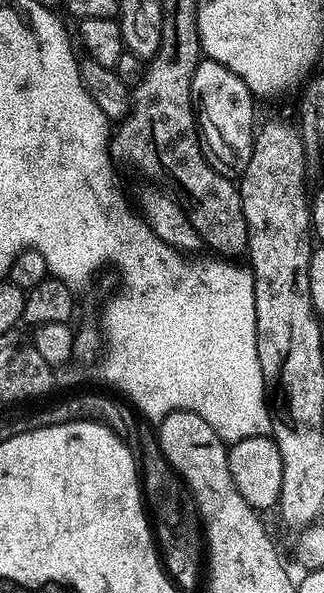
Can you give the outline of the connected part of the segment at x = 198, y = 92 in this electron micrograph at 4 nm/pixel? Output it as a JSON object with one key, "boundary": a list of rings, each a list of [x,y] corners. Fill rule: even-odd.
{"boundary":[[[201,59],[192,79],[192,102],[196,113],[198,131],[202,137],[204,154],[218,170],[218,174],[239,178],[246,170],[252,153],[256,112],[252,109],[252,91],[226,66],[216,60]]]}

